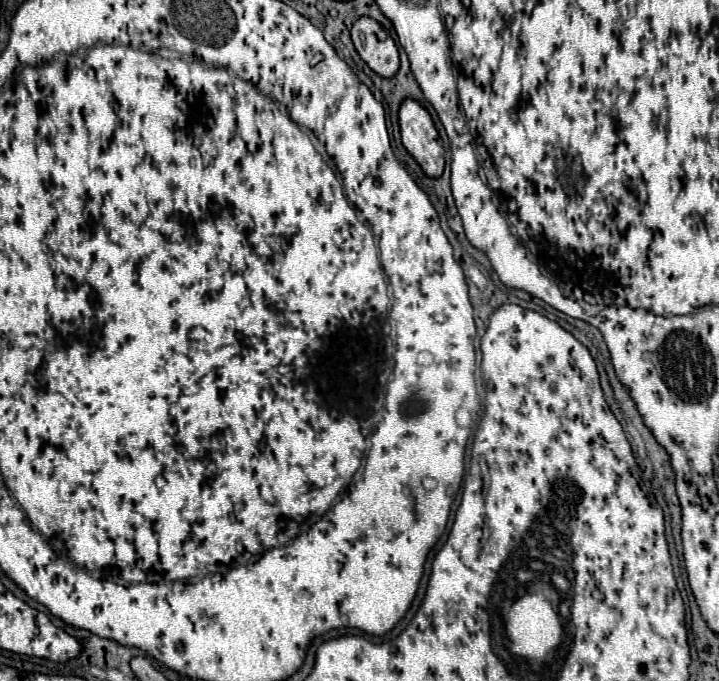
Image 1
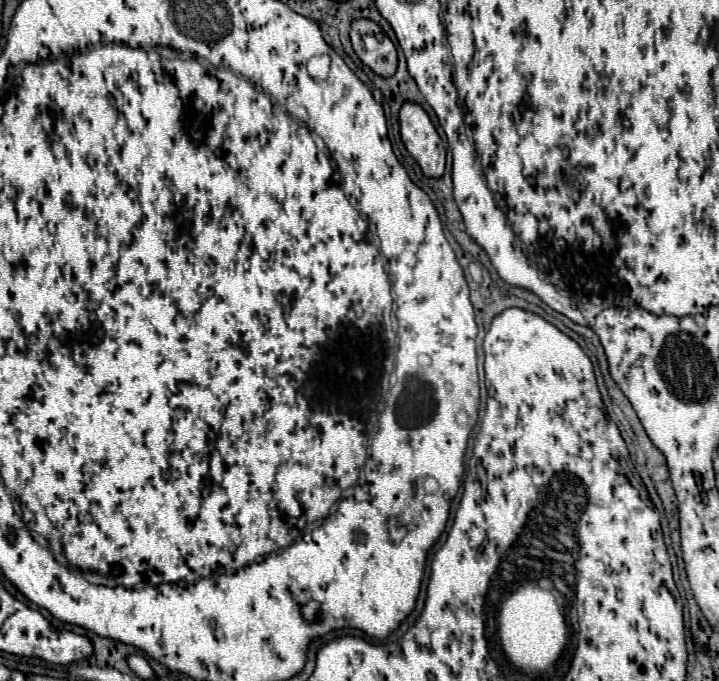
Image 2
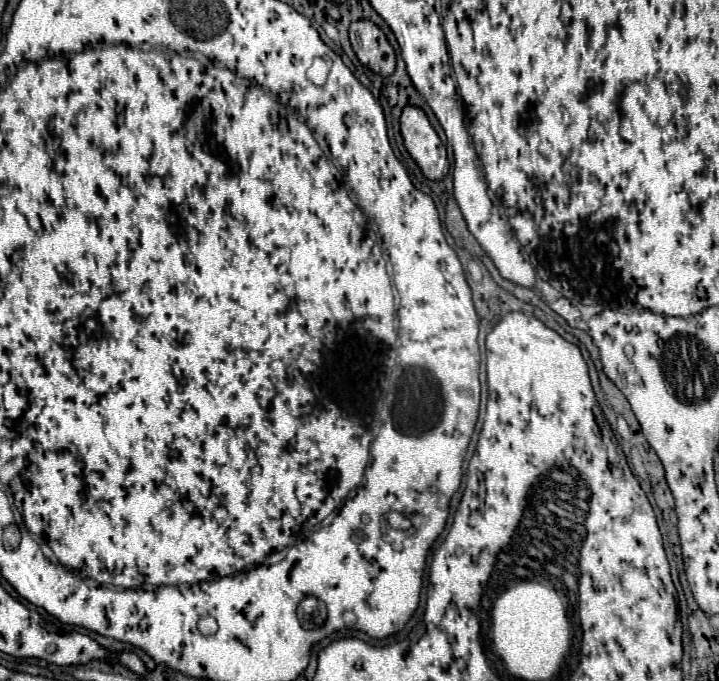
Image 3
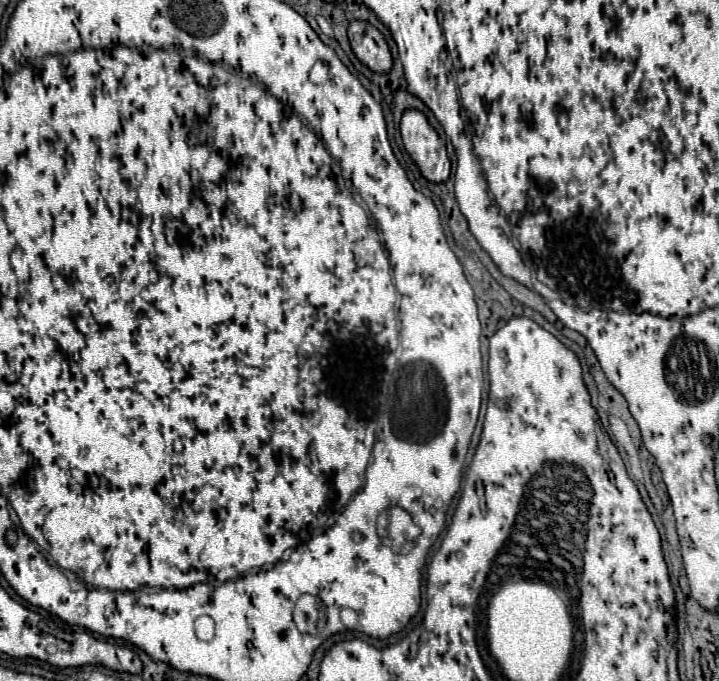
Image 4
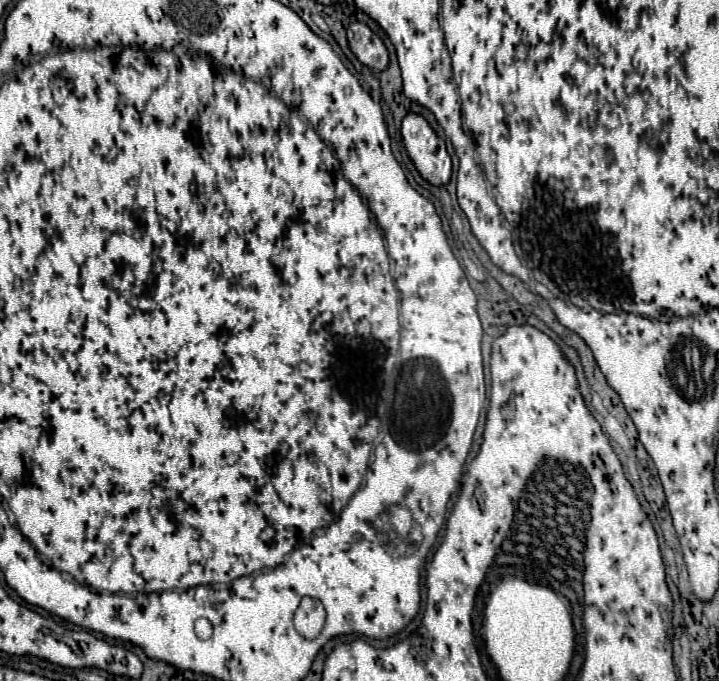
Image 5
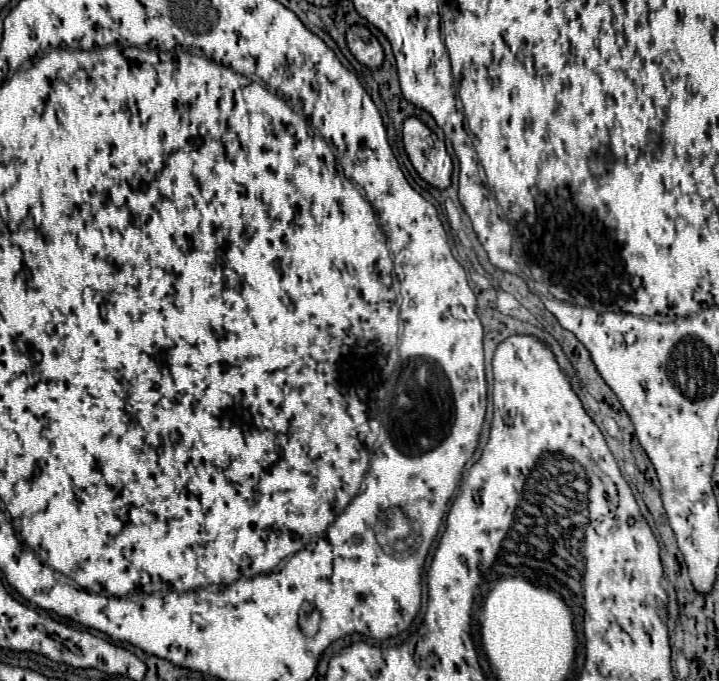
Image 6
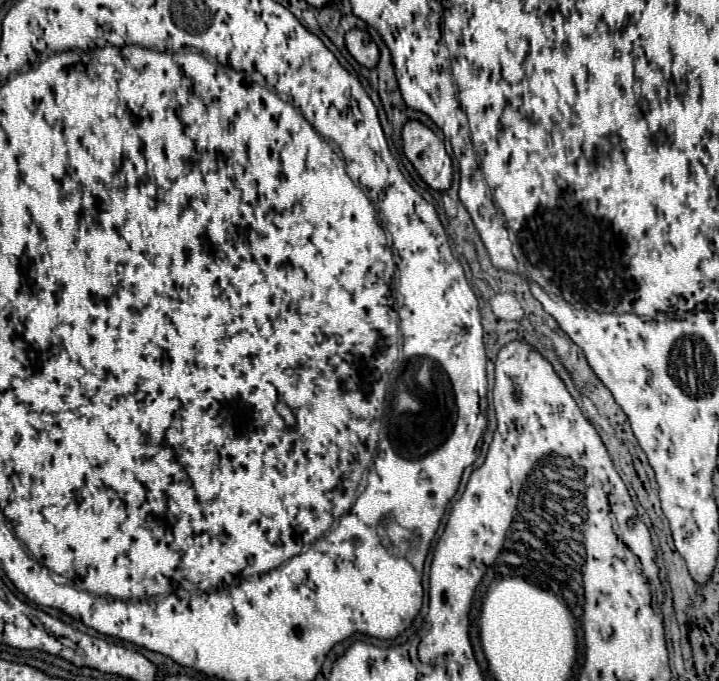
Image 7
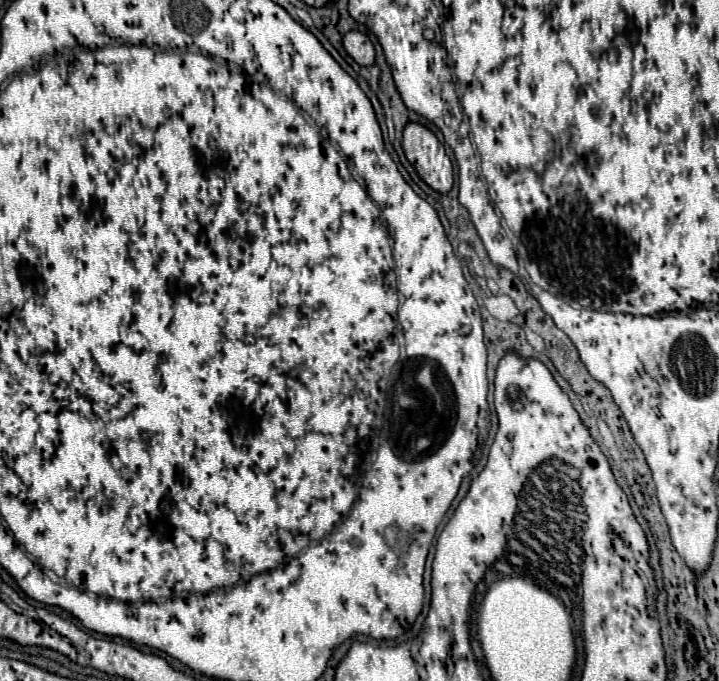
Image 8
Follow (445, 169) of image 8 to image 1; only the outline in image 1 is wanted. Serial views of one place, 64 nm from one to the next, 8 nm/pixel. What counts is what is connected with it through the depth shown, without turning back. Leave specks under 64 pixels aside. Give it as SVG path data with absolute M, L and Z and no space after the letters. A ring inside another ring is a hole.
M404 100L400 106L400 134L404 148L414 156L426 176L442 176L444 144L430 114L416 102Z

